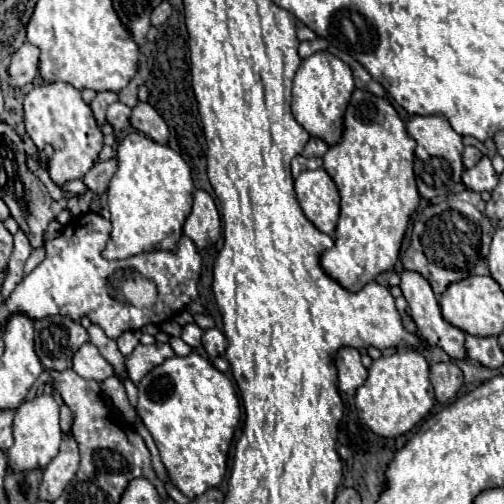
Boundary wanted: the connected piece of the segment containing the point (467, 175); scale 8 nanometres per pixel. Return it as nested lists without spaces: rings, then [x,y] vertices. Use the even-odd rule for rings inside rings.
[[[481,157],[481,161],[467,169],[463,173],[463,183],[467,189],[473,189],[477,193],[481,191],[493,191],[495,185],[497,185],[497,173],[491,165],[491,159],[489,157]]]

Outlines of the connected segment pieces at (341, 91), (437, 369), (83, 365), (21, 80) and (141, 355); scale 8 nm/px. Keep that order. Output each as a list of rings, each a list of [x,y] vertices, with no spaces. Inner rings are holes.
[[[325,51],[313,53],[311,57],[301,61],[301,67],[293,81],[293,105],[291,105],[293,115],[295,115],[297,123],[311,137],[321,139],[331,147],[341,141],[343,115],[345,115],[345,109],[347,109],[347,103],[349,103],[353,91],[355,91],[353,75],[341,59],[337,59]]]
[[[455,361],[433,363],[429,369],[429,379],[439,403],[447,403],[449,399],[453,399],[463,385],[463,373]]]
[[[85,343],[77,349],[77,353],[73,355],[71,369],[77,375],[81,375],[83,379],[103,381],[107,377],[113,377],[113,367],[109,367],[109,363],[101,357],[101,353],[97,351],[97,347],[93,343]]]
[[[25,43],[21,49],[17,49],[11,55],[7,73],[13,89],[25,87],[37,77],[37,59],[39,59],[39,51],[31,43]]]
[[[167,343],[137,345],[129,357],[125,357],[125,367],[129,379],[137,385],[153,367],[161,365],[165,359],[173,357],[173,349]]]

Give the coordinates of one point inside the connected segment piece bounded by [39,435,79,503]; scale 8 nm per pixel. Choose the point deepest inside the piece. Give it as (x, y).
(55, 477)

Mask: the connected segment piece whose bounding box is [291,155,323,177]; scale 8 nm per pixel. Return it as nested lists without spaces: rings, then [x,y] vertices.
[[[297,155],[293,161],[291,161],[291,173],[297,177],[301,171],[305,169],[319,169],[323,165],[323,159],[319,157],[313,157],[313,159],[307,159],[303,155]]]

